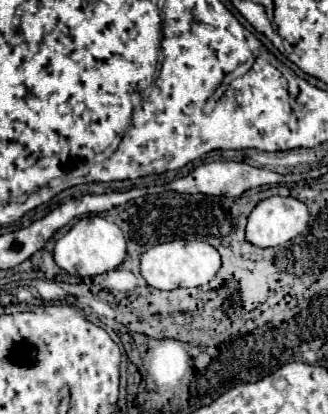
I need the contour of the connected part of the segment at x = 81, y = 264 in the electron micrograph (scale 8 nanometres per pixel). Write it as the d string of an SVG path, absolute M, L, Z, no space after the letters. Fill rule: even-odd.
M90 215L80 219L54 247L54 261L58 267L72 275L100 275L110 269L116 269L126 257L126 239L122 229L116 223L106 221L100 215Z

